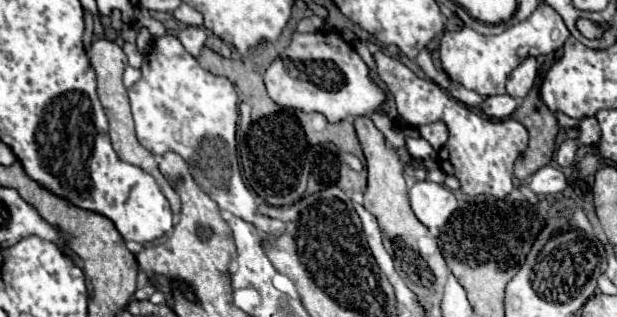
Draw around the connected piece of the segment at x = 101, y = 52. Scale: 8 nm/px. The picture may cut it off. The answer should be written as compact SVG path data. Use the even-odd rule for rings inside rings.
M106 38L102 40L96 40L92 42L92 46L88 48L88 58L96 70L96 76L98 76L98 96L100 96L100 102L104 106L104 112L108 116L108 122L110 122L110 140L112 140L112 148L116 150L118 158L128 162L128 164L134 164L138 168L142 168L144 172L152 174L162 190L162 194L166 196L166 200L170 202L172 206L172 212L178 214L180 212L180 198L178 194L172 190L172 186L166 182L166 178L160 174L158 170L158 164L154 160L154 156L140 146L140 142L136 140L136 132L134 132L134 120L132 120L132 112L130 112L130 102L128 102L128 96L126 96L126 88L122 84L122 74L124 74L124 68L128 66L128 60L126 60L126 54L122 52L122 48Z

